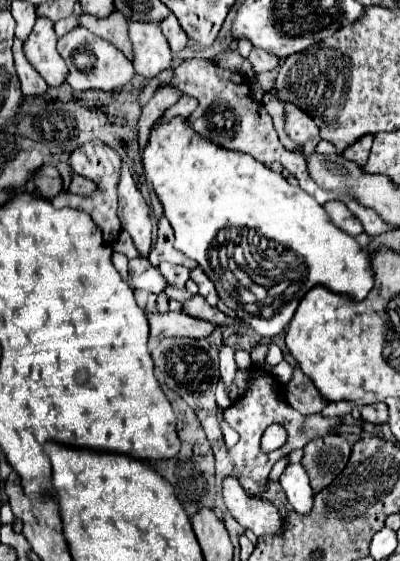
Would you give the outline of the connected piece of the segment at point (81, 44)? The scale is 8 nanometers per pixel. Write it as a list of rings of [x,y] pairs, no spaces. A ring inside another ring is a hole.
[[[76,27],[66,35],[62,35],[58,39],[58,53],[68,65],[66,83],[76,91],[88,91],[88,89],[116,91],[116,89],[122,89],[134,75],[132,61],[122,51],[118,51],[112,43],[90,33],[84,27]]]

